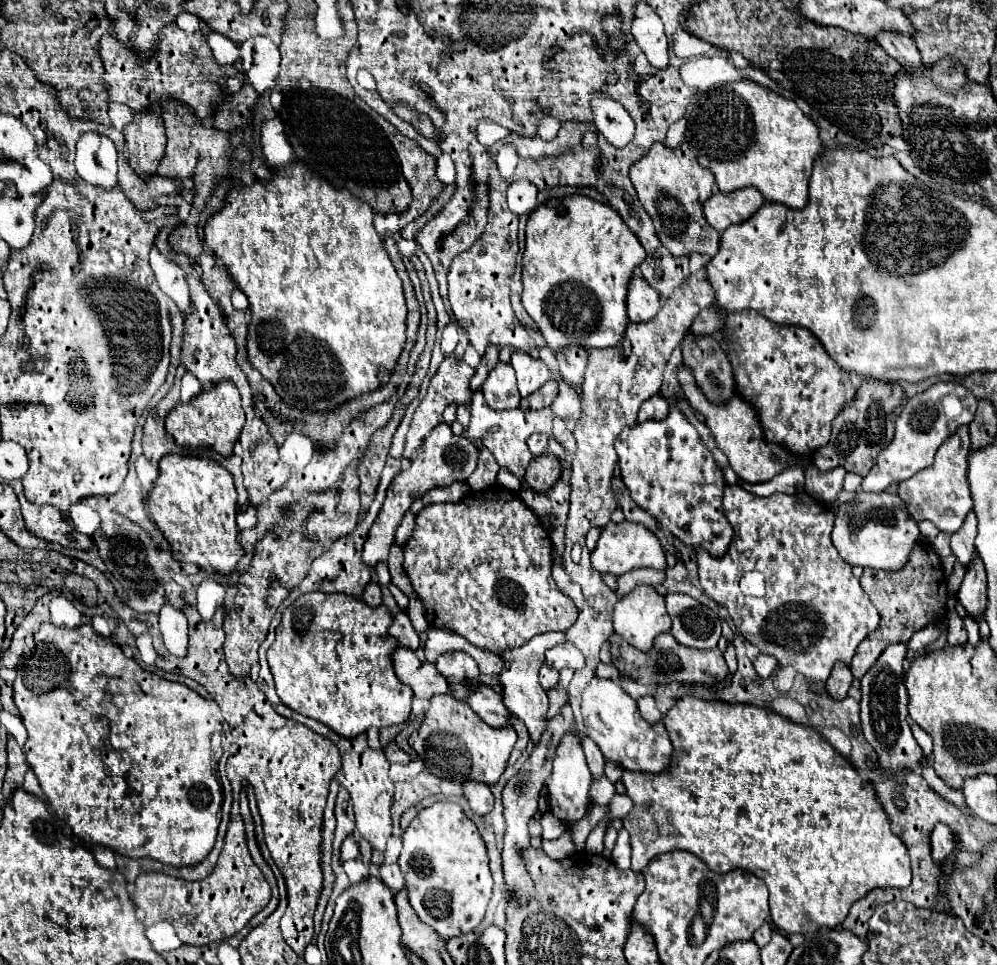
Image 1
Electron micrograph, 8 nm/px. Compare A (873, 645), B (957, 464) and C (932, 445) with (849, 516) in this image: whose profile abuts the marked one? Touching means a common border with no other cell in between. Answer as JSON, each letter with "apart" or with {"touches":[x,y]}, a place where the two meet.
{"A":{"touches":[898,568]},"B":{"touches":[907,508]},"C":{"touches":[871,492]}}

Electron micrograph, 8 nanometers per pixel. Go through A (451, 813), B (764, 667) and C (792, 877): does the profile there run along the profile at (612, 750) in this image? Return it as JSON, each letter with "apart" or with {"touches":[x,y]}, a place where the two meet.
{"A":"apart","B":"apart","C":{"touches":[669,759]}}

